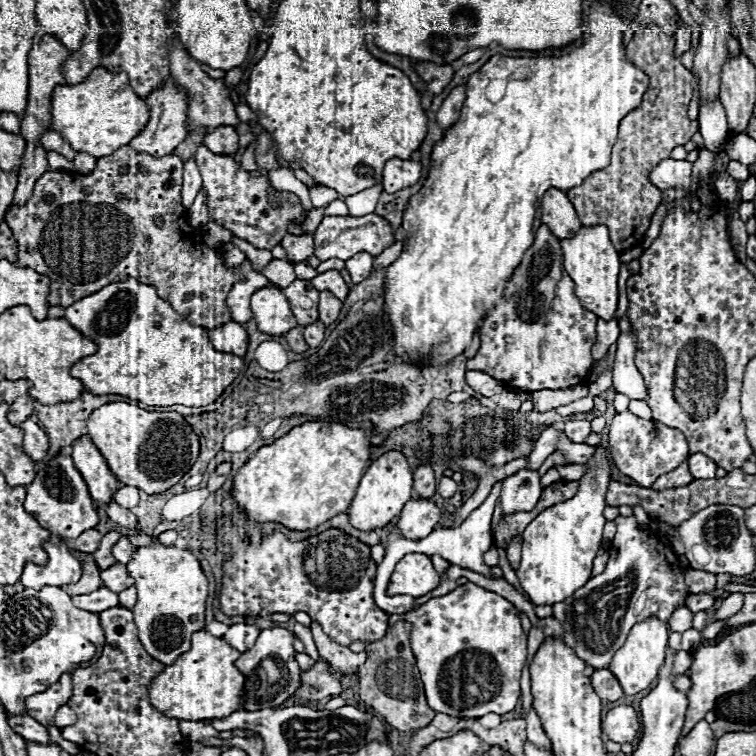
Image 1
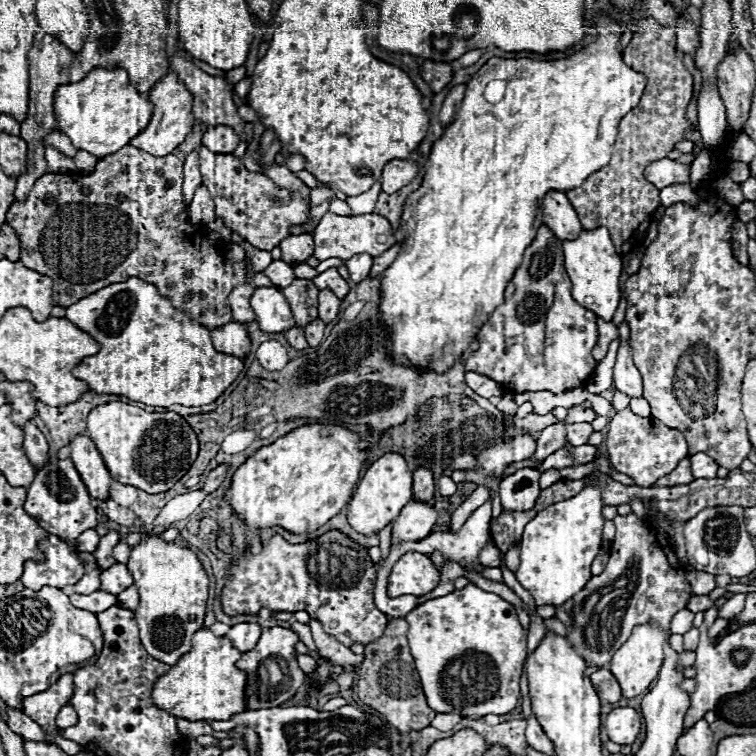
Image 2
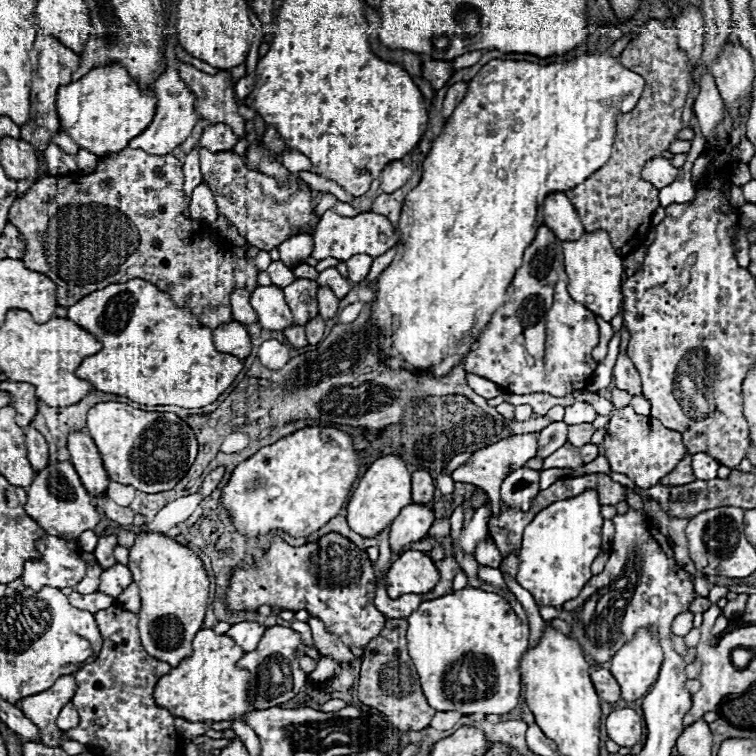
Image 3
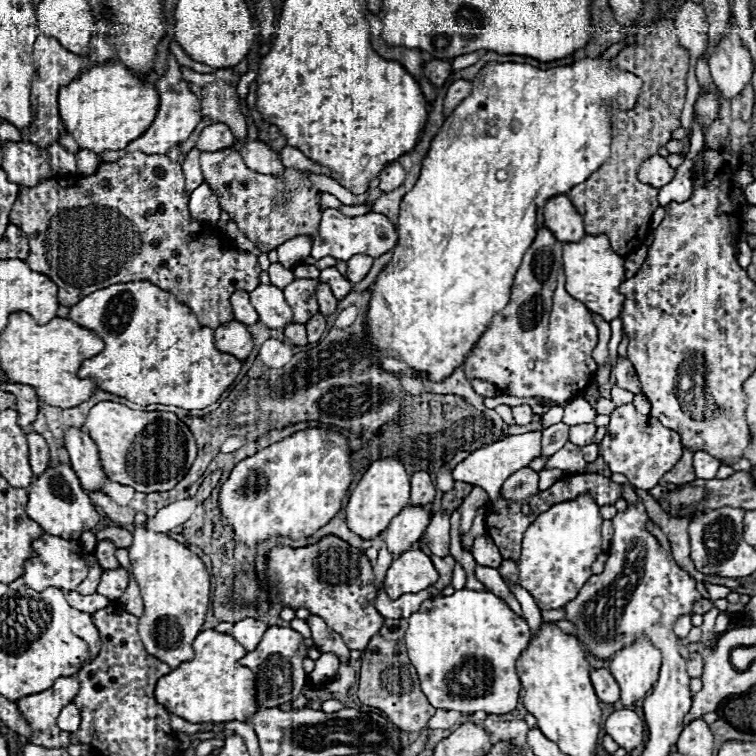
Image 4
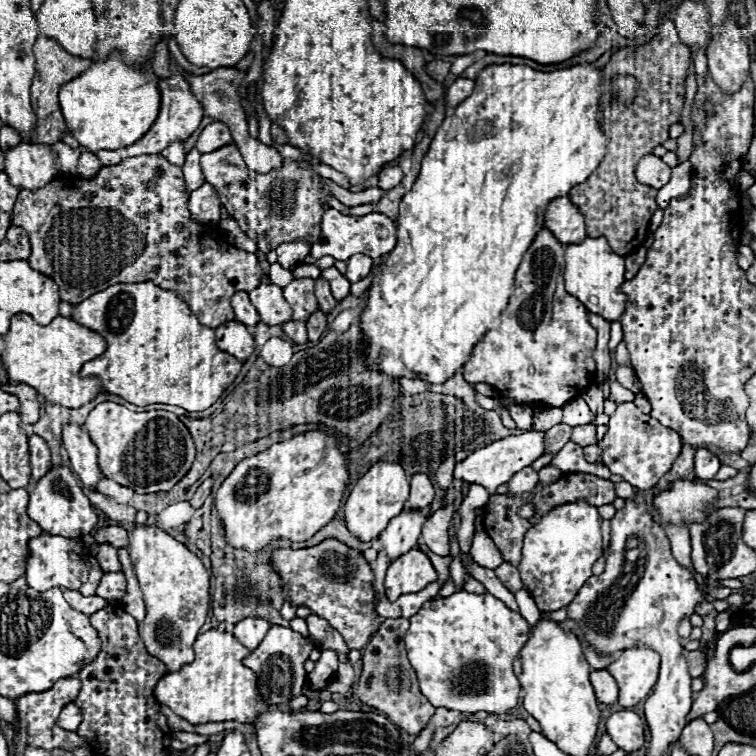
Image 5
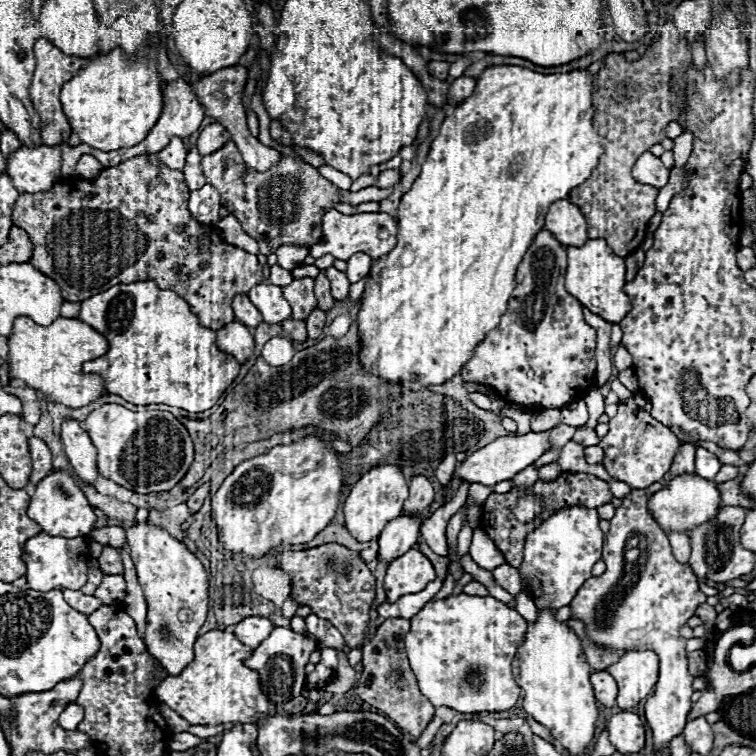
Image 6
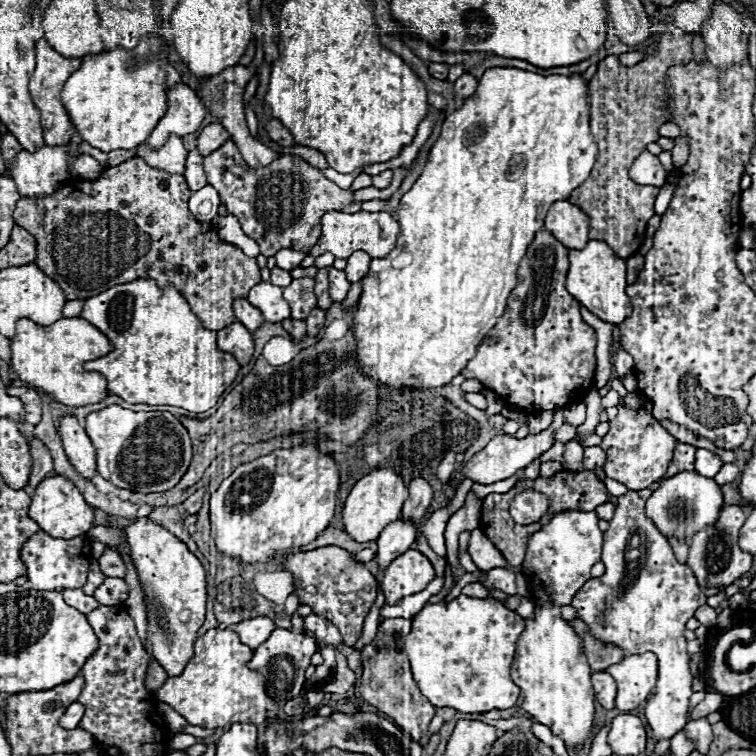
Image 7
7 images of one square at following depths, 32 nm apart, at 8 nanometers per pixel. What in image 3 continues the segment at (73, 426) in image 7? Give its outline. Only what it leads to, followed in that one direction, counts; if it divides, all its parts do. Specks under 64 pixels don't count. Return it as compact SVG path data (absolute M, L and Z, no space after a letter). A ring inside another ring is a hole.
M70 432L66 446L70 450L70 462L74 464L74 470L78 472L78 476L80 476L84 488L90 492L90 496L104 494L110 478L102 466L94 440L88 434Z

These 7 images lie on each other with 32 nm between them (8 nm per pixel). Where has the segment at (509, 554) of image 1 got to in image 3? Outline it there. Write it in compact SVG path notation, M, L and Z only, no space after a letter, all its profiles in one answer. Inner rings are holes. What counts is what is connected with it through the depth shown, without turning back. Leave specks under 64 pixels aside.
M514 554L506 556L506 558L502 560L500 572L502 572L502 574L510 574L512 578L516 578L516 574L518 574L518 558L516 558Z

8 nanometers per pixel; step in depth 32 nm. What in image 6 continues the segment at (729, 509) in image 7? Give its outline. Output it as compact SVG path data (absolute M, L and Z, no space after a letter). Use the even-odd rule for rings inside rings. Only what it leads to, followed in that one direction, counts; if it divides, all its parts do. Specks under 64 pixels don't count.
M724 506L716 514L712 522L698 526L692 530L692 554L690 554L690 568L698 576L702 584L728 584L734 578L740 578L754 568L754 554L740 546L740 528L746 518L746 510L740 506Z

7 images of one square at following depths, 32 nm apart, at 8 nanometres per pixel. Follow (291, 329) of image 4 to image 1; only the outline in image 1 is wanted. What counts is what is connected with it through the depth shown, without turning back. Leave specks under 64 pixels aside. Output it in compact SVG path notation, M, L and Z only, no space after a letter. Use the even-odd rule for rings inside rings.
M294 328L290 332L284 334L286 340L288 340L288 346L294 350L294 352L304 352L306 350L306 342L302 338L302 328Z

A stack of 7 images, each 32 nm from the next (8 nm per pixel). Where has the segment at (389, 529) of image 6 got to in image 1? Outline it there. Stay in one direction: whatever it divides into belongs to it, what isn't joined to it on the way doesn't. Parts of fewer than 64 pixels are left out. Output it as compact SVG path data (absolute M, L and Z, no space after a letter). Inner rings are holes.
M412 498L406 502L406 506L400 512L400 518L396 522L396 530L402 538L418 540L430 534L430 530L436 528L440 520L440 510L432 500L426 498Z

